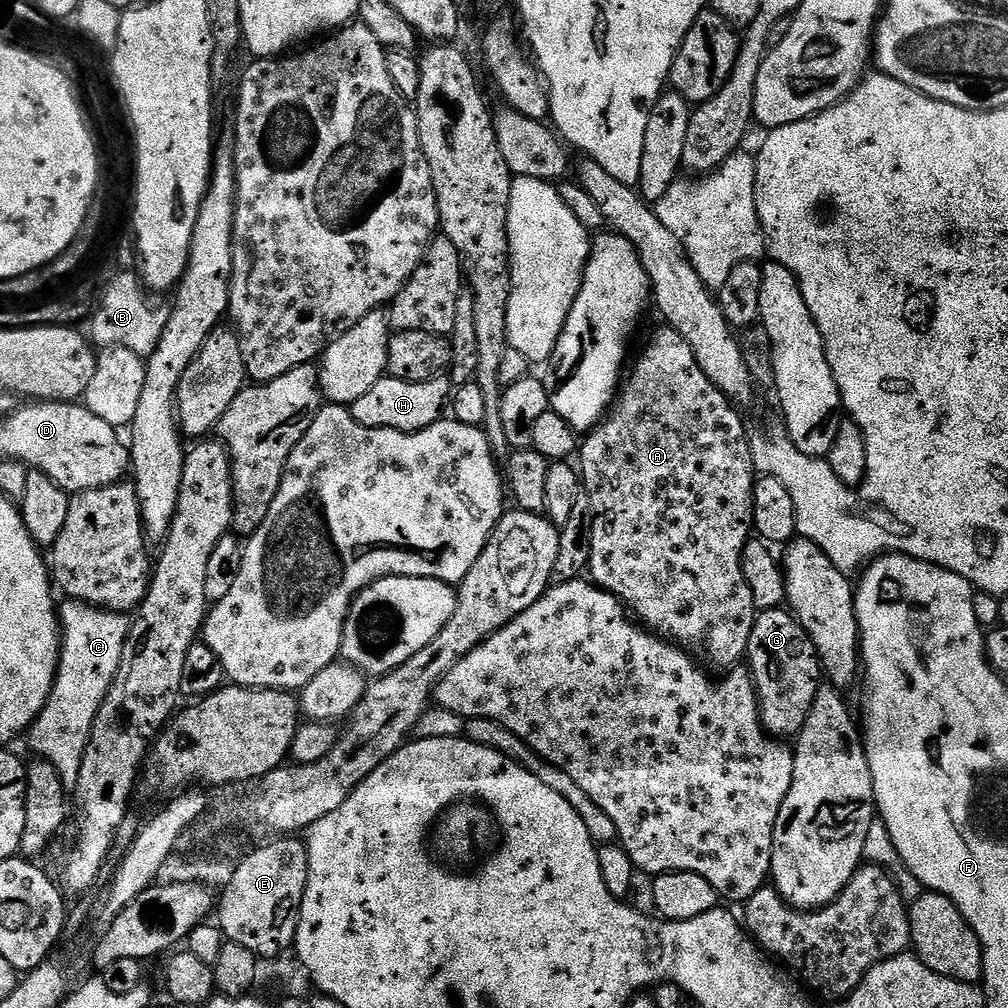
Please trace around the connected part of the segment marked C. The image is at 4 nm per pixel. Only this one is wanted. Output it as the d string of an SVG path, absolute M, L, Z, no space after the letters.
M71 598L59 605L58 615L62 647L56 681L46 706L33 722L26 740L32 743L39 759L50 762L54 770L58 770L65 788L72 790L82 770L82 758L92 733L94 718L118 674L130 620L125 613L95 608L92 604Z

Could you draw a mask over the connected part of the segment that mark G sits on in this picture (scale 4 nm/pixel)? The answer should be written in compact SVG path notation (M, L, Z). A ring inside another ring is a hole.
M783 607L771 608L765 612L757 611L754 630L748 643L746 664L756 686L756 701L760 704L760 720L764 723L764 728L776 738L795 737L806 722L806 714L810 714L810 706L814 706L814 698L822 683L822 669L806 630L802 630L800 621L791 611Z

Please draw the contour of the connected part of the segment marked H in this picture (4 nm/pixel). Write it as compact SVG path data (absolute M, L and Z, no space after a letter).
M447 375L435 376L426 382L406 382L385 378L380 380L362 398L358 398L350 406L355 420L364 428L385 428L399 432L417 432L426 430L434 422L438 422L449 407L454 385Z

